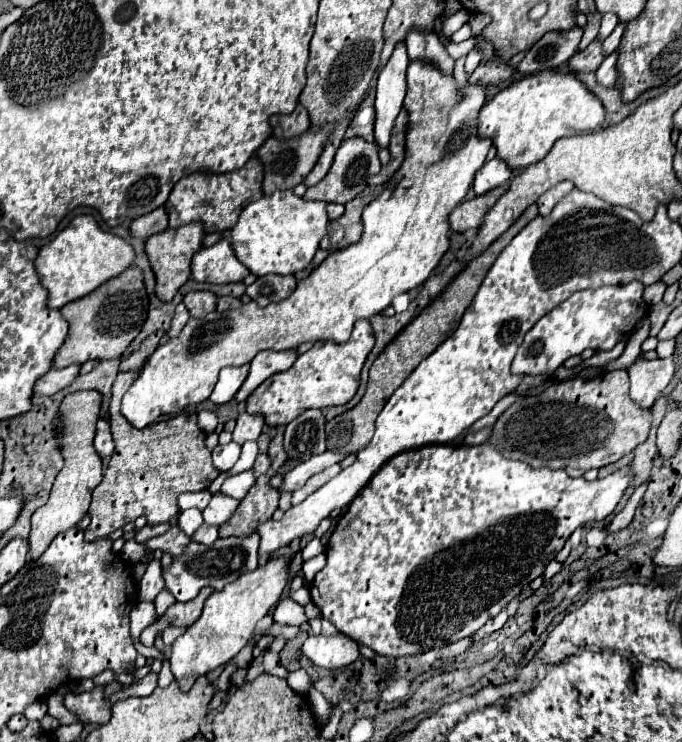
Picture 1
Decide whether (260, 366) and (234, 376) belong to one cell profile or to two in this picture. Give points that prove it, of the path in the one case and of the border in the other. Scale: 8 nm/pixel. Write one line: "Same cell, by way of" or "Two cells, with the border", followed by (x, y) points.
Two cells, with the border (234, 399), (235, 393), (237, 393), (237, 391), (241, 388), (241, 385), (245, 382), (245, 379), (249, 374), (250, 364)

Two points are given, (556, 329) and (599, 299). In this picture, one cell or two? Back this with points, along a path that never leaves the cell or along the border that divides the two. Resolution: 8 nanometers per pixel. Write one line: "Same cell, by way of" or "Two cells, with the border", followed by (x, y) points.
Same cell, by way of (563, 339), (574, 331)

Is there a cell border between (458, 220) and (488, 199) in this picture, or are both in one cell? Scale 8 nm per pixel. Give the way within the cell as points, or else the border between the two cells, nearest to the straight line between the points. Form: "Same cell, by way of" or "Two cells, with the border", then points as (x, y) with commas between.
Same cell, by way of (460, 210)

